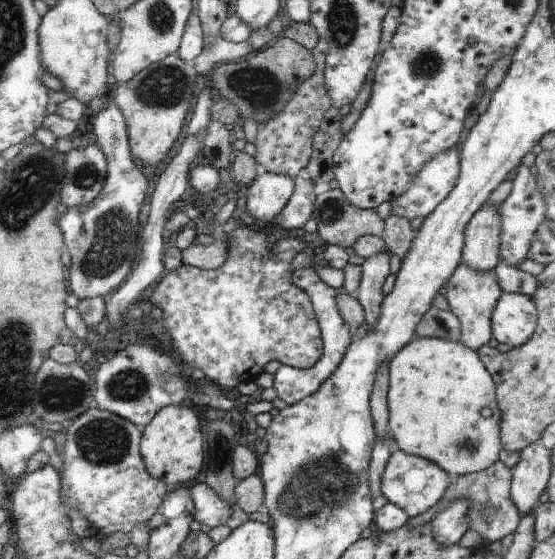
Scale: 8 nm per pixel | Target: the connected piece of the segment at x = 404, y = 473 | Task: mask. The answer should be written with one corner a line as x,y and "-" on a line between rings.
395,449
381,476
381,494
387,498
388,503
399,506
407,516
415,518
425,514
443,498
451,479
452,476
435,463

